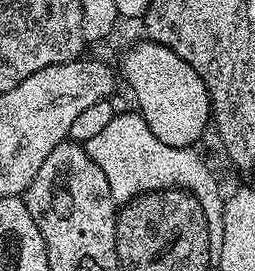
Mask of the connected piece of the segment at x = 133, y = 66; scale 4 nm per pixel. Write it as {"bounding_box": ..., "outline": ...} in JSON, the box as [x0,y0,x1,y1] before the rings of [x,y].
{"bounding_box":[122,40,212,148],"outline":[[[157,40],[140,42],[123,54],[122,72],[138,99],[137,111],[160,142],[180,148],[197,145],[206,124],[208,128],[211,123],[212,105],[200,74],[180,54]]]}

